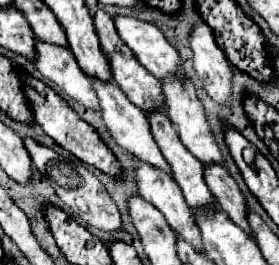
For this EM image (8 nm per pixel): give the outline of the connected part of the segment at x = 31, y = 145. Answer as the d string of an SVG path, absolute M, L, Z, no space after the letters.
M24 139L24 145L26 145L26 149L30 151L30 155L32 155L32 161L34 161L36 169L40 169L40 173L44 173L44 175L46 175L46 157L50 155L50 153L48 153L48 149L46 149L46 147L42 147L42 145L38 145L38 143L36 143L36 141L32 141L32 139Z

